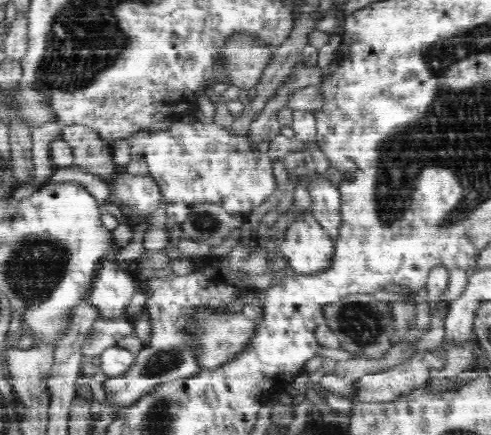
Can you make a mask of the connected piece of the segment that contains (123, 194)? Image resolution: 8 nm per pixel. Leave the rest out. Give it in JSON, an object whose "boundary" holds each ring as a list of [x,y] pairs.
{"boundary":[[[128,172],[119,174],[112,185],[112,196],[122,204],[130,207],[140,220],[133,225],[148,220],[152,212],[161,206],[162,193],[152,176],[133,176]]]}

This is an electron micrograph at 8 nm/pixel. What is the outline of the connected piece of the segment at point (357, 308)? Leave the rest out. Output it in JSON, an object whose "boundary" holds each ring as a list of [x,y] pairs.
{"boundary":[[[348,294],[338,302],[327,304],[323,308],[325,323],[336,333],[342,350],[352,352],[362,358],[382,358],[395,343],[395,320],[386,300],[376,300],[370,294]]]}

